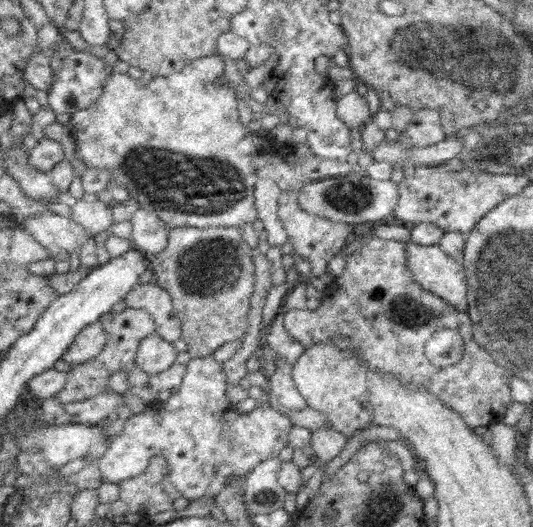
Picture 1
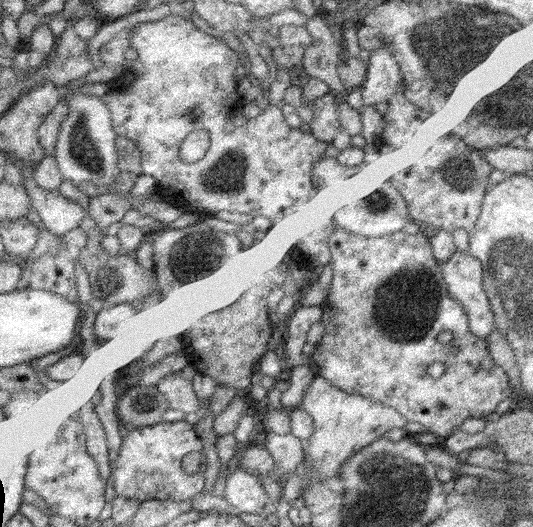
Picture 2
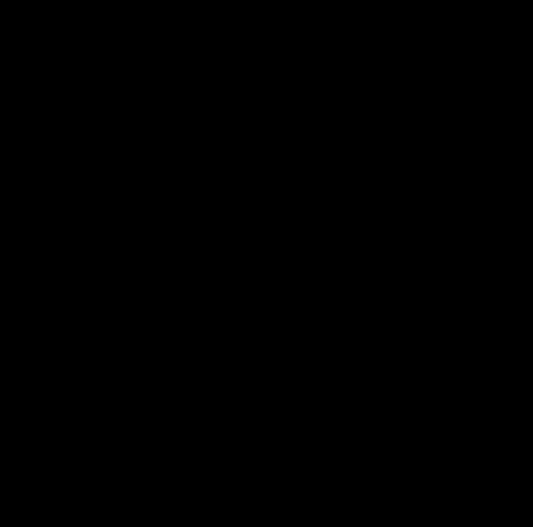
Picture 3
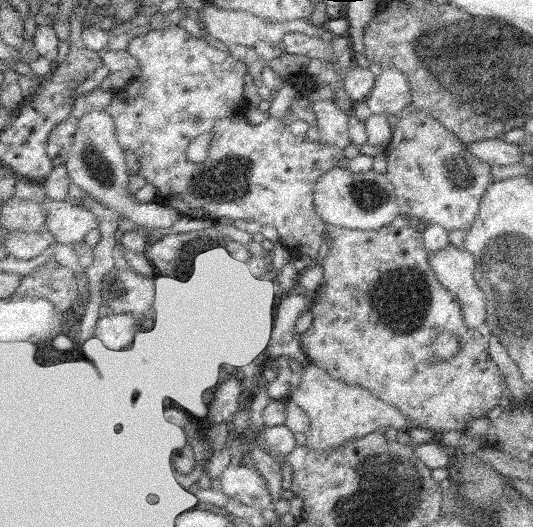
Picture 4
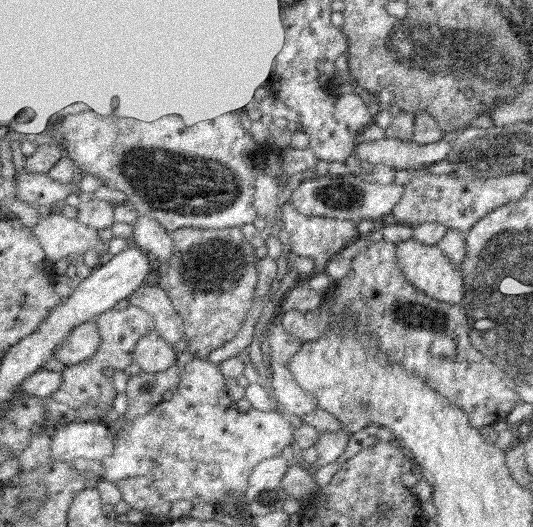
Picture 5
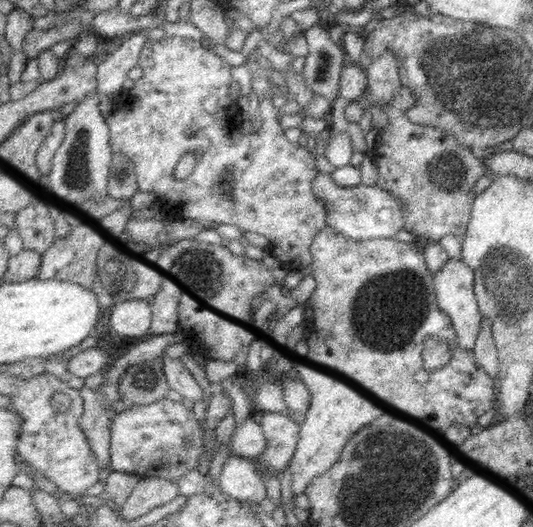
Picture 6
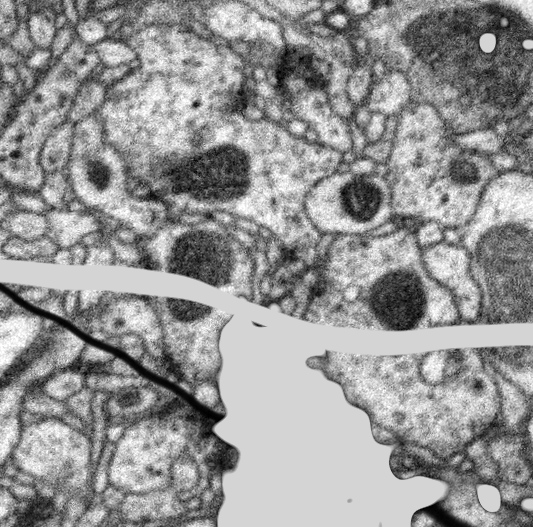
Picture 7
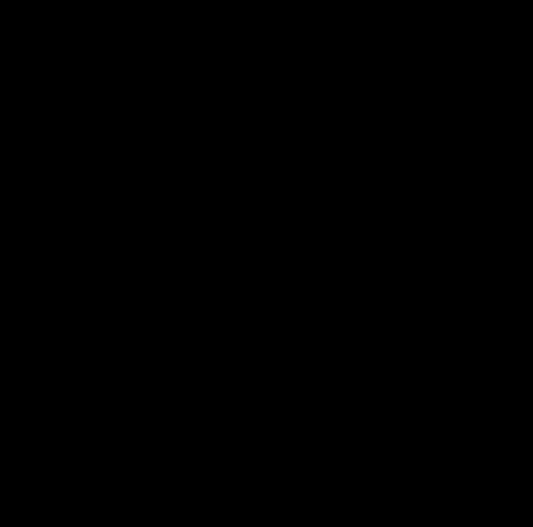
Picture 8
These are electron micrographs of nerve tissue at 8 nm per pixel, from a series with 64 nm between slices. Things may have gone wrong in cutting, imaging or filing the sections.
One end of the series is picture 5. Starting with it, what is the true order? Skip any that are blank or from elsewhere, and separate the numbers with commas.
5, 1, 7, 4, 2, 6

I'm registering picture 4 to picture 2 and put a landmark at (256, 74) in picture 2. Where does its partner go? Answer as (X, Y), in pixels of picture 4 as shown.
(262, 81)

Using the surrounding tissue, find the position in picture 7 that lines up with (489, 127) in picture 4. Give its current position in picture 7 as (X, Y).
(488, 117)

